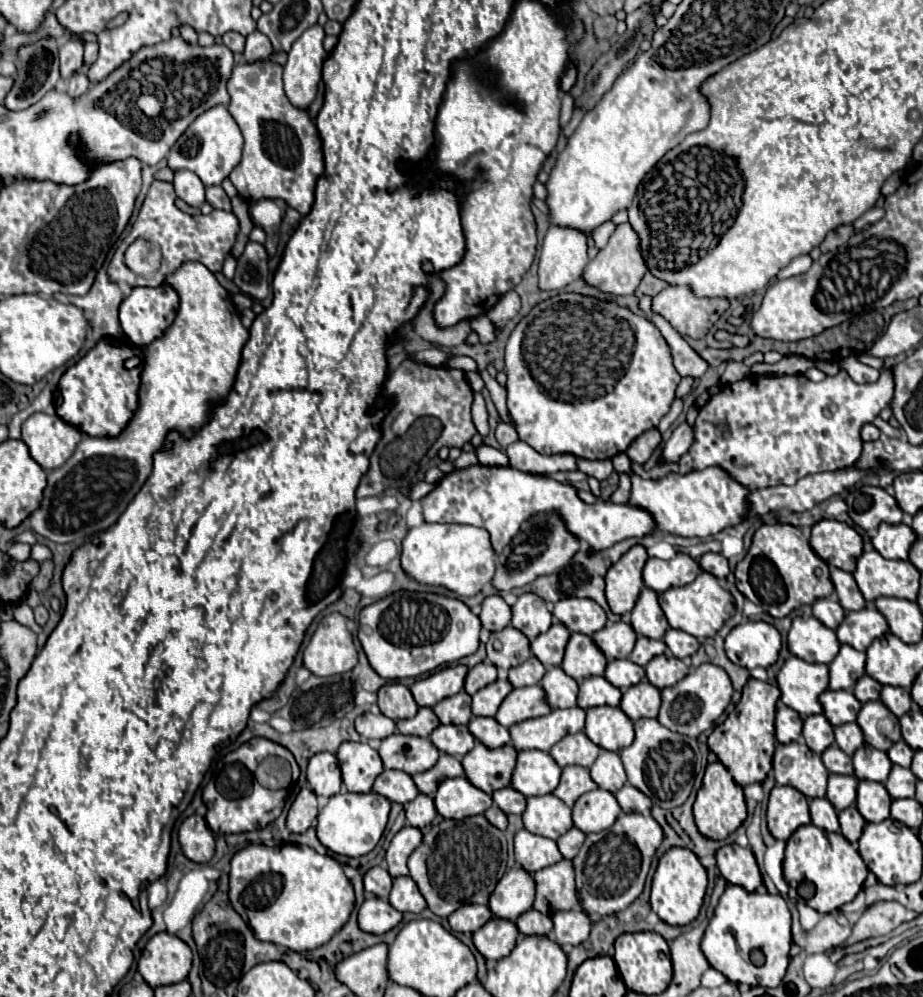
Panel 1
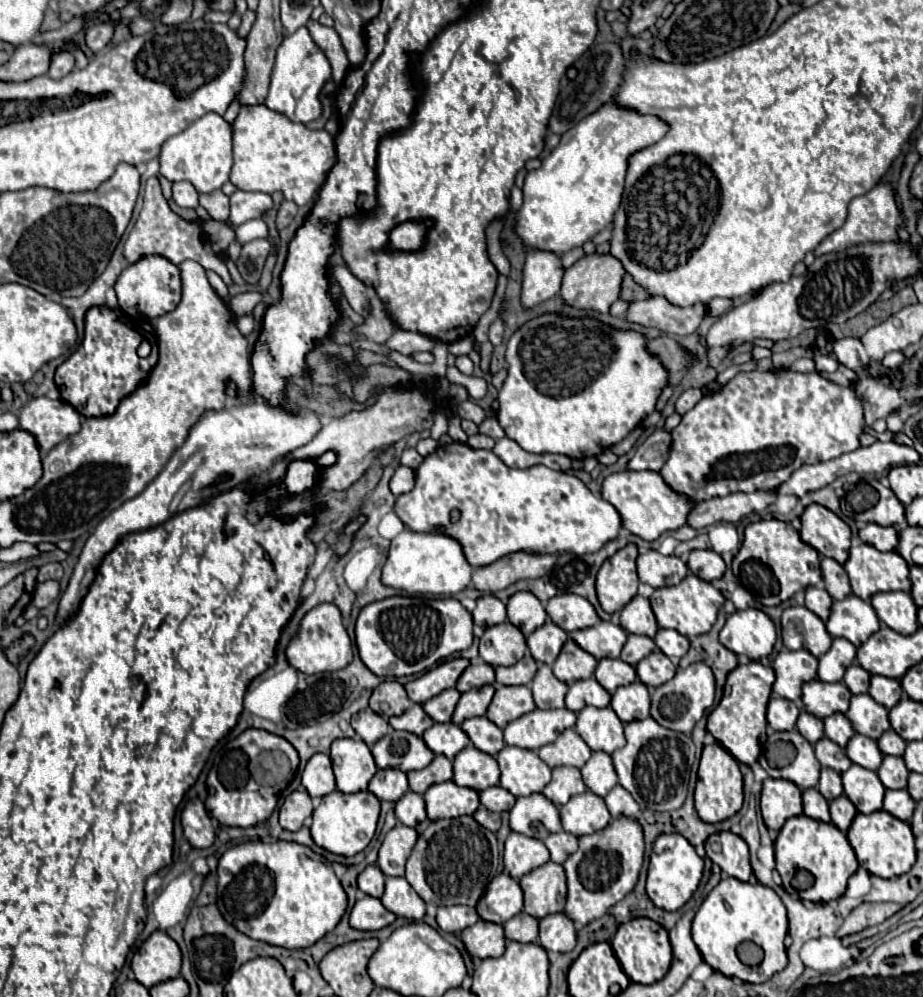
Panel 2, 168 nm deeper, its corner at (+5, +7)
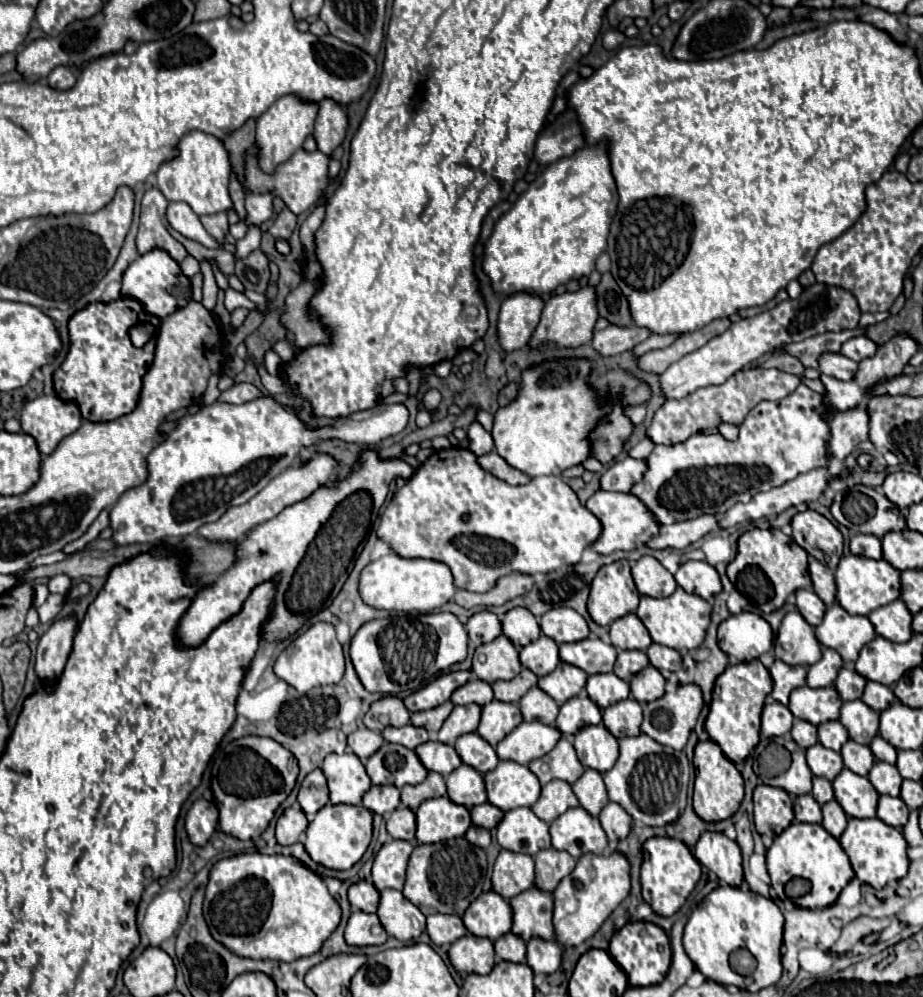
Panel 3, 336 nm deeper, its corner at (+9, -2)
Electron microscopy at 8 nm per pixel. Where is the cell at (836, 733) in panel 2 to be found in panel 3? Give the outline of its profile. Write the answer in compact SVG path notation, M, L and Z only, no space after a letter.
M833 720L833 722L825 722L825 724L819 724L819 742L825 746L825 748L831 748L835 752L841 750L841 746L849 740L847 736L847 730L841 722Z

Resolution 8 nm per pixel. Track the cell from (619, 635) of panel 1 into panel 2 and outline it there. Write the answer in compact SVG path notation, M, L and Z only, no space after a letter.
M601 621L599 625L571 631L569 639L573 639L583 651L591 653L599 661L605 657L619 657L627 641L627 633L619 625Z

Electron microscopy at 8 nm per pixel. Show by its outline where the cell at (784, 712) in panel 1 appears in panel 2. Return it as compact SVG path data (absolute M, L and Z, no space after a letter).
M777 695L771 697L767 705L767 723L775 731L791 731L797 723L797 717L799 717L799 709L793 701L781 699Z

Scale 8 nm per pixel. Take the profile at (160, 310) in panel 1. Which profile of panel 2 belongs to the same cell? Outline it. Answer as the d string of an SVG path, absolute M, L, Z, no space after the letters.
M143 255L139 261L127 265L115 283L119 307L131 317L155 319L173 311L181 301L181 271L163 255Z

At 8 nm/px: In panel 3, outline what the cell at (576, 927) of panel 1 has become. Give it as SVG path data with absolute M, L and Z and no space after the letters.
M531 938L527 942L527 964L535 974L553 974L561 964L563 948L555 940Z

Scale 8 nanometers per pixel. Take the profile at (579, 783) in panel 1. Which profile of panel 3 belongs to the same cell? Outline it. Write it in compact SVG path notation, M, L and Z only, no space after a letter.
M551 780L543 786L539 800L533 804L533 812L545 820L547 824L553 822L559 814L563 814L569 808L579 806L579 800L573 792L573 788L563 780Z

